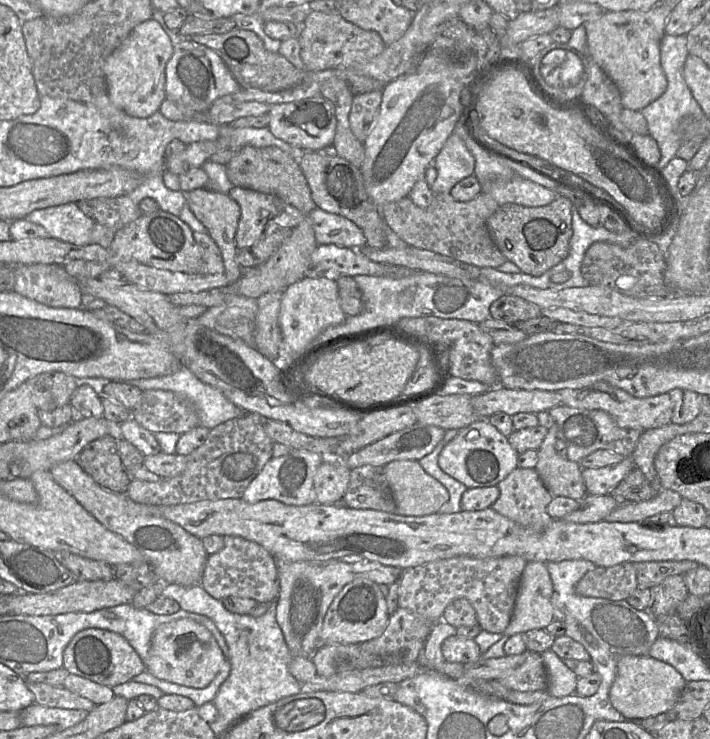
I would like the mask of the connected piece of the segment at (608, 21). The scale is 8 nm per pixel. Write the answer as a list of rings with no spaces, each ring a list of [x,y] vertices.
[[[660,1],[648,10],[605,11],[599,18],[582,24],[586,28],[587,54],[616,84],[624,108],[641,111],[667,89],[660,64],[660,42],[676,3]]]

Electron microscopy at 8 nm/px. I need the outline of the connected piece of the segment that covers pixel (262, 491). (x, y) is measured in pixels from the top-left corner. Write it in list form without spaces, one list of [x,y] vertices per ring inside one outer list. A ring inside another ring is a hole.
[[[292,449],[285,456],[272,457],[252,480],[241,499],[247,503],[277,500],[286,505],[305,506],[315,503],[314,476],[323,461],[323,456],[308,450]]]

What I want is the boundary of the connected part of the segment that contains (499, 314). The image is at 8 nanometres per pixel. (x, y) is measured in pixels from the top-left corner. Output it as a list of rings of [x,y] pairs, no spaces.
[[[503,295],[489,307],[493,319],[513,325],[518,321],[525,321],[541,315],[541,309],[520,297]]]

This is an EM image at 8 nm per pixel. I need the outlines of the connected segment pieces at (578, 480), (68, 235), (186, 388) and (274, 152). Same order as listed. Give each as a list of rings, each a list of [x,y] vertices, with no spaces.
[[[551,418],[548,432],[540,445],[535,470],[553,496],[581,501],[586,495],[582,469],[577,462],[561,457],[554,446],[557,441],[557,425]]]
[[[74,202],[34,210],[24,219],[44,227],[48,237],[74,245],[94,243],[108,248],[117,232],[95,223]]]
[[[180,365],[175,372],[169,375],[147,379],[135,379],[125,382],[136,386],[142,392],[146,390],[165,390],[176,393],[187,400],[196,410],[199,417],[198,426],[203,426],[208,429],[212,429],[230,419],[243,416],[244,413],[253,413],[245,412],[243,409],[233,404],[221,391],[200,381],[187,367],[183,365]]]
[[[244,146],[235,150],[232,159],[226,164],[226,173],[234,186],[252,189],[262,193],[273,194],[300,210],[305,215],[316,208],[311,198],[309,186],[303,175],[298,159],[278,147]]]

